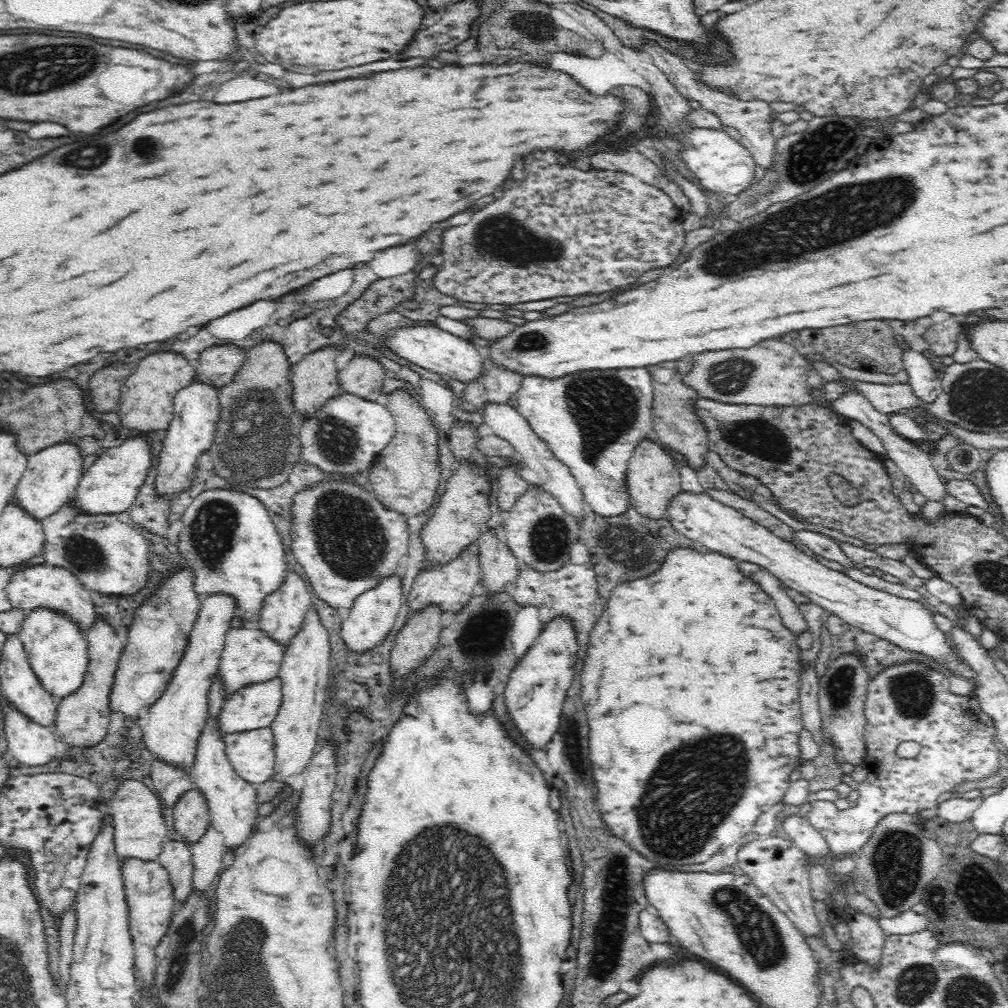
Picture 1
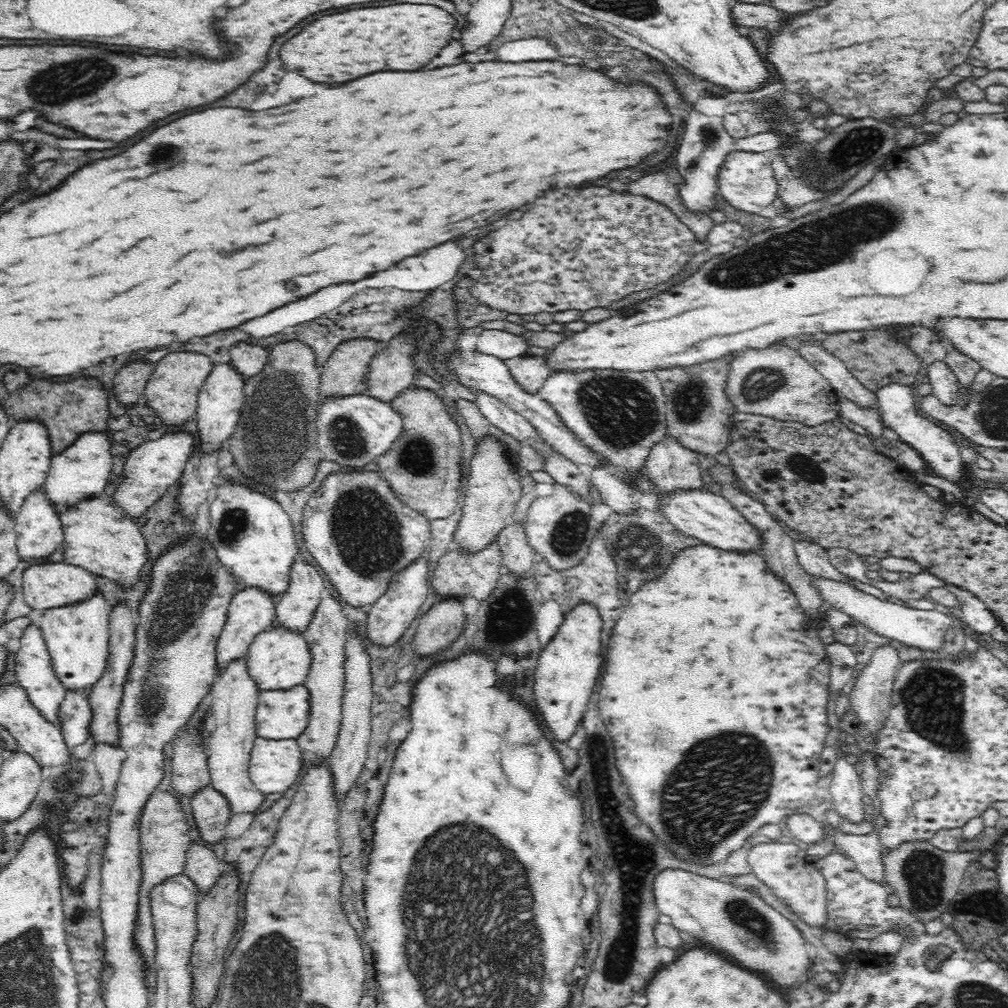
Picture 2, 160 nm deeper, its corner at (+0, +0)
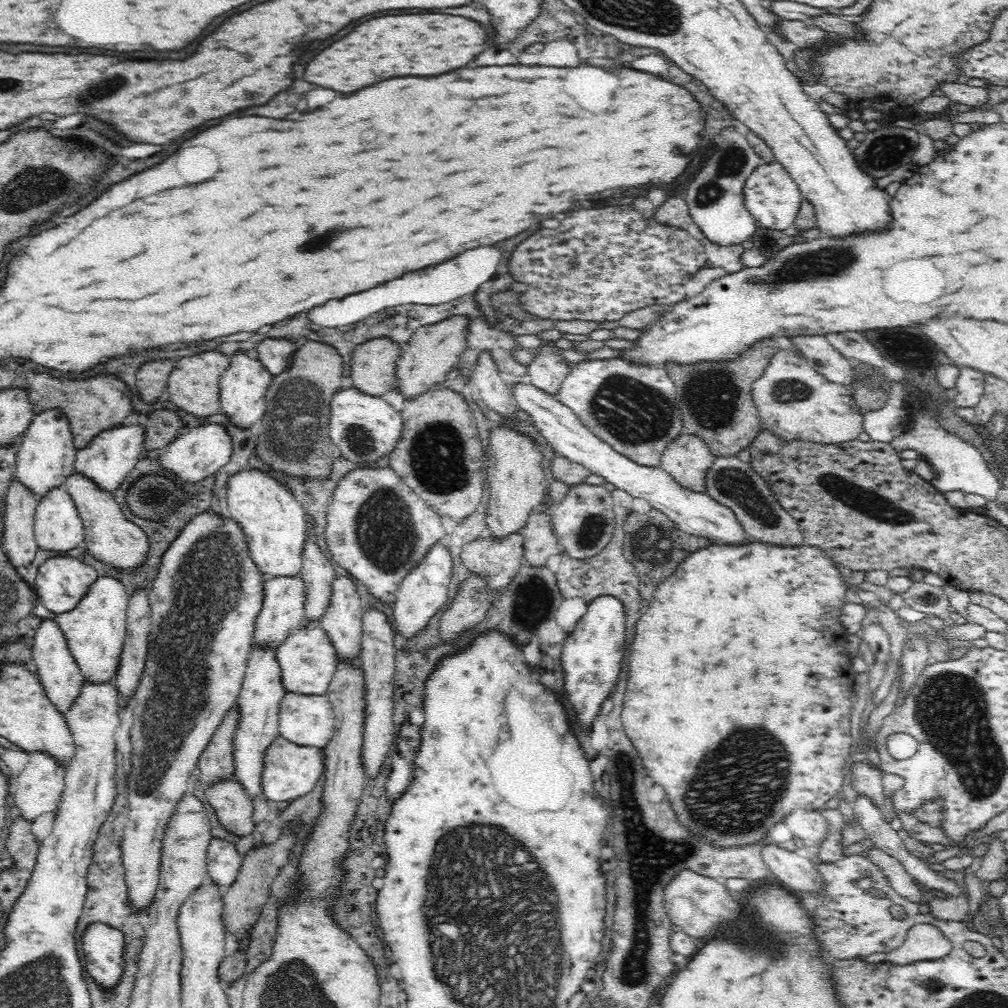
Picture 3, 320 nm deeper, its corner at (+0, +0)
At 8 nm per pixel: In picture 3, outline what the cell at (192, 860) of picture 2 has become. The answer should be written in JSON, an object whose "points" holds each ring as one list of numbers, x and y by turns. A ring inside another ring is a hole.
{"points":[[211,836,206,845,207,880,220,889,229,887,236,878,242,859,234,843]]}

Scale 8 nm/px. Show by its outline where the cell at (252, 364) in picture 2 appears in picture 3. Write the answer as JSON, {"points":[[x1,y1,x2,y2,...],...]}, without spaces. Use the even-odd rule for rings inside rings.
{"points":[[280,334,277,337,264,338,256,344,255,359,260,366,265,367,266,372,275,375,286,369,295,348,295,343]]}

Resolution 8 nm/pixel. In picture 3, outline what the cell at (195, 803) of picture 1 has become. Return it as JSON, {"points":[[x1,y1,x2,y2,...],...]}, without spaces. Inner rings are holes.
{"points":[[229,778,223,781,210,784,205,787,204,800,212,806,214,814,216,814,216,820,220,822,220,826,234,834,234,836,245,836,252,834,254,831,254,822,251,819,253,815,253,801,245,792,239,788,239,784,236,781,231,781]]}

